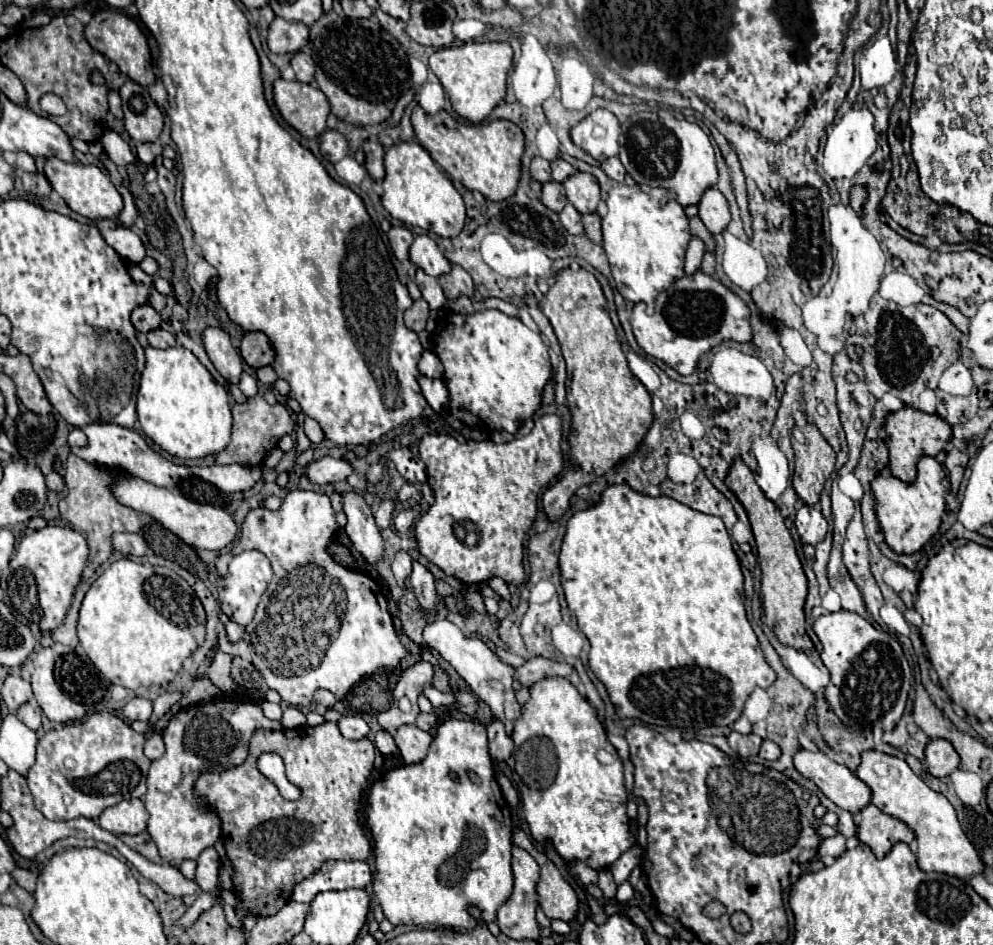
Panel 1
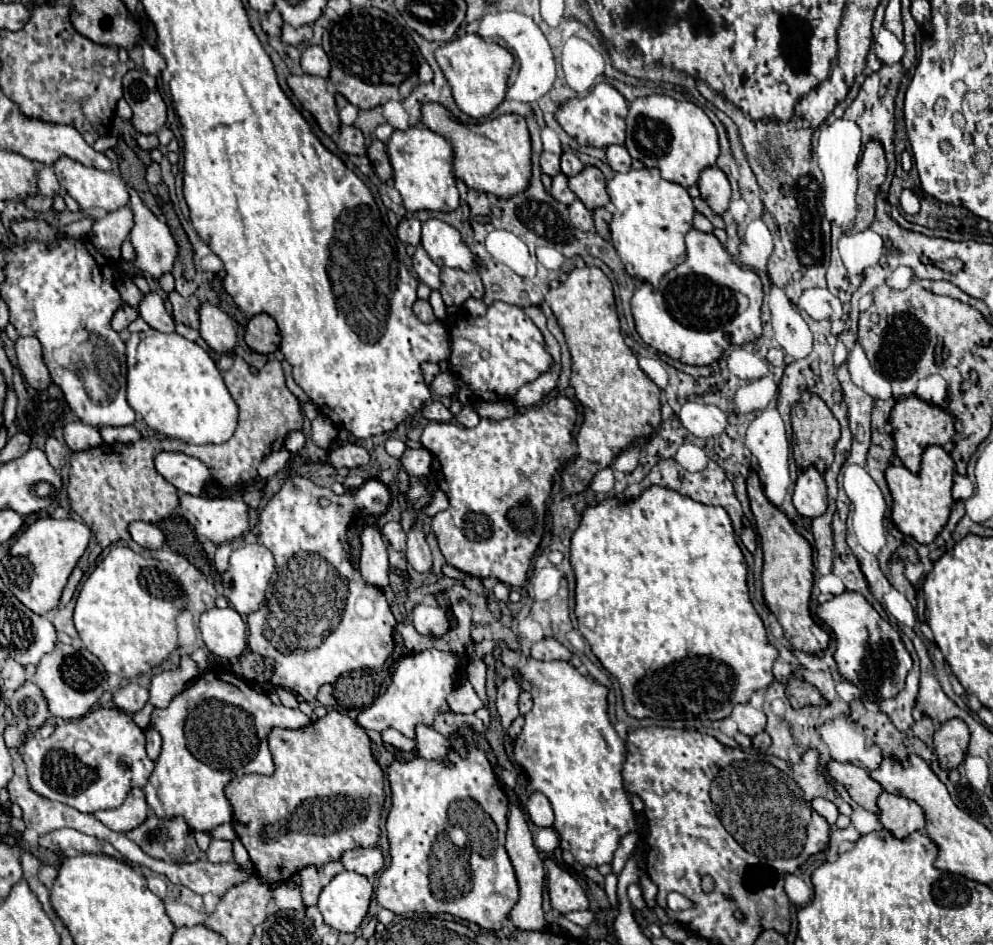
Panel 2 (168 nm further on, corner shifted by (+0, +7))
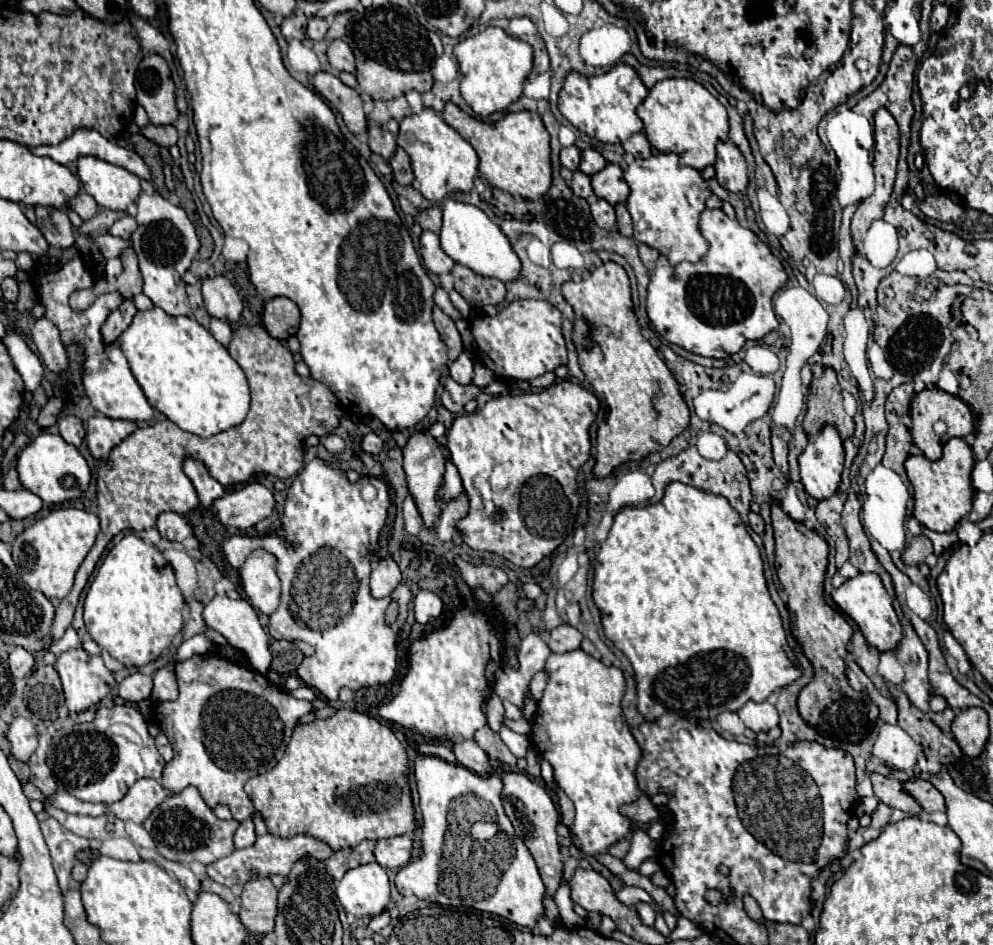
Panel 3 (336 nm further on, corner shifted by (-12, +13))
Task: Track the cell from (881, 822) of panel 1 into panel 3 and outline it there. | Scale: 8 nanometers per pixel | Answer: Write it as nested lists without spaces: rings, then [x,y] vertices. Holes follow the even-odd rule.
[[[915,779],[903,783],[903,791],[909,793],[923,809],[923,813],[931,815],[935,811],[945,811],[945,801],[943,795],[925,779]]]

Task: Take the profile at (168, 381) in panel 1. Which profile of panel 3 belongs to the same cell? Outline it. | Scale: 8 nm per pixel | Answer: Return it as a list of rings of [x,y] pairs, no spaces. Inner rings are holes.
[[[153,307],[139,311],[119,345],[151,407],[199,437],[213,437],[245,421],[249,385],[229,351],[191,317],[171,317]]]

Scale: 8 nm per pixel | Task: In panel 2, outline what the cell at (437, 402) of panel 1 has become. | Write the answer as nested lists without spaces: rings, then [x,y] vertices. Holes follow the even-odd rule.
[[[439,373],[439,375],[433,379],[433,385],[431,385],[431,387],[433,387],[441,397],[455,393],[455,381],[453,381],[451,373]]]

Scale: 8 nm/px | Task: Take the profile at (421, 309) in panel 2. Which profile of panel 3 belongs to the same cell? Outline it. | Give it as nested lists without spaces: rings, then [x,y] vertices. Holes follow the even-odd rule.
[[[433,307],[433,319],[435,319],[435,327],[439,329],[443,341],[445,341],[447,347],[449,347],[449,357],[451,357],[451,361],[453,361],[453,359],[459,357],[461,351],[463,351],[461,337],[459,337],[459,333],[457,333],[457,329],[455,329],[455,323],[453,323],[453,319],[451,319],[449,315],[445,315],[439,307]]]

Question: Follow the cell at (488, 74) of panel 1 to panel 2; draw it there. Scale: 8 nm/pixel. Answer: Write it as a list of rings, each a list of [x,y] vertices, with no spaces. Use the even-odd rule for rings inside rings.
[[[463,35],[441,45],[435,51],[435,59],[453,89],[453,99],[457,107],[465,115],[473,119],[487,117],[505,99],[507,77],[515,61],[505,47],[497,43],[487,43],[479,35]]]

